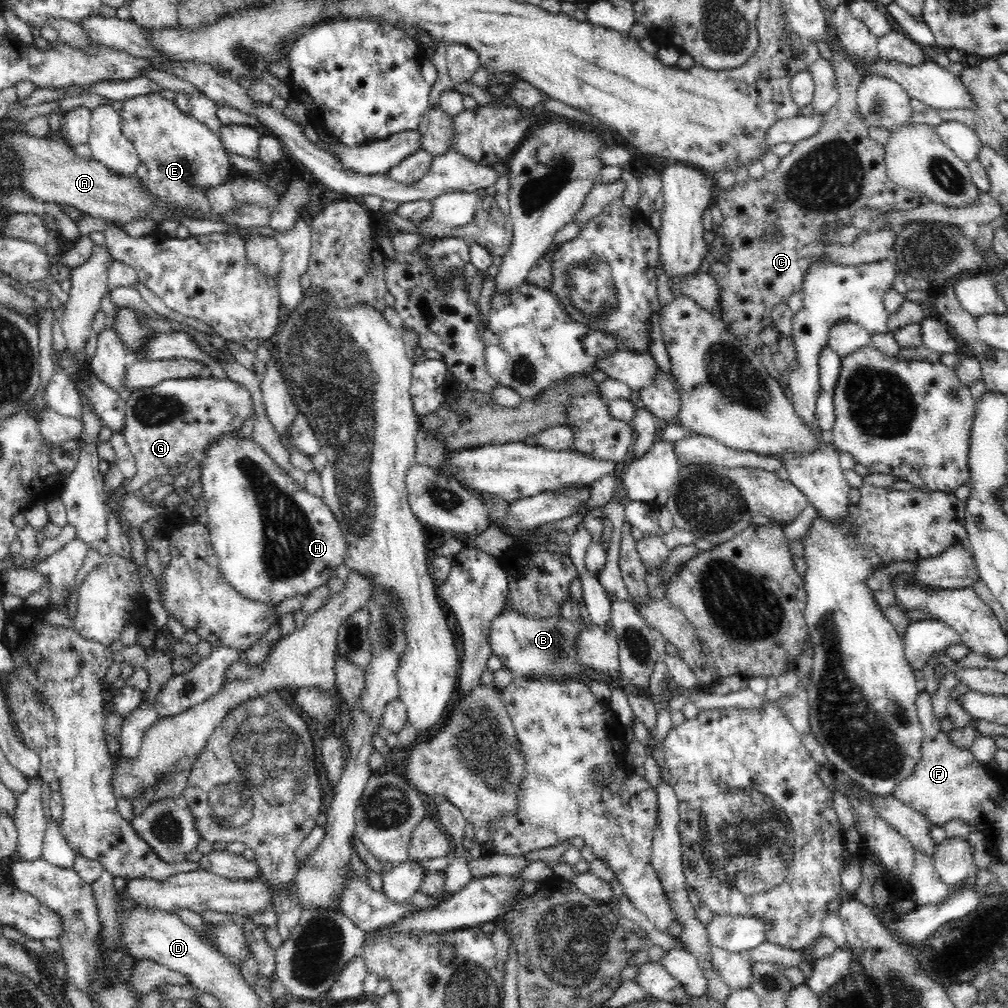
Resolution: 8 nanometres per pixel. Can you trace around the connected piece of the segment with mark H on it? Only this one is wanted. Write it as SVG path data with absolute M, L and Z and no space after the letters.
M234 431L219 438L214 444L211 444L204 453L204 460L200 464L202 468L202 495L204 498L209 522L207 523L210 530L212 545L216 556L218 556L218 564L220 573L236 593L242 594L248 600L255 602L264 602L273 606L280 606L286 598L292 598L296 595L308 595L315 588L322 586L330 577L334 576L336 566L345 562L344 557L348 546L346 545L346 536L342 535L342 528L338 525L338 520L332 515L330 507L324 503L324 498L313 497L304 489L298 487L298 483L284 471L262 447L257 446L252 436L241 438L238 431Z

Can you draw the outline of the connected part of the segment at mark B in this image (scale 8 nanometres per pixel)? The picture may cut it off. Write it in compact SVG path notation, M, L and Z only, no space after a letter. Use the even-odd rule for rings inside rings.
M503 610L503 612L491 622L490 634L490 648L492 654L495 654L501 659L504 667L508 668L512 677L527 678L528 680L564 680L566 676L574 676L574 674L582 674L584 670L588 670L588 667L584 668L584 665L578 661L578 634L585 630L586 622L584 618L580 616L577 620L570 620L564 617L540 617L536 618L530 614L521 614L514 610Z

